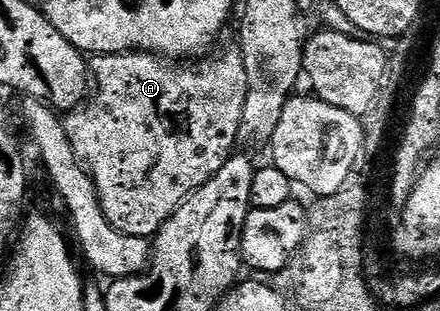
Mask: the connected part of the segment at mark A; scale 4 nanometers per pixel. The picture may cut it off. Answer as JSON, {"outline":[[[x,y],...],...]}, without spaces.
{"outline":[[[238,49],[233,51],[222,51],[219,55],[211,54],[209,57],[199,58],[197,61],[175,61],[172,59],[164,59],[161,55],[151,55],[149,51],[125,51],[124,53],[116,53],[115,55],[96,55],[89,60],[88,70],[92,76],[92,94],[87,98],[86,102],[81,107],[74,108],[73,111],[69,112],[65,116],[64,122],[66,124],[66,132],[68,133],[68,141],[72,145],[72,149],[76,153],[76,157],[81,159],[86,170],[90,172],[90,175],[94,179],[94,184],[98,190],[98,200],[102,206],[102,212],[108,217],[108,221],[118,230],[120,233],[125,235],[135,235],[141,239],[150,239],[151,237],[158,234],[158,230],[166,224],[172,217],[172,213],[176,213],[176,209],[180,206],[189,195],[194,194],[195,191],[199,191],[201,187],[205,185],[207,181],[213,177],[216,173],[220,173],[220,169],[228,160],[231,155],[235,154],[236,144],[238,140],[238,130],[240,129],[241,118],[244,115],[245,98],[248,97],[248,73],[245,72],[245,59],[242,56],[242,52]]]}

